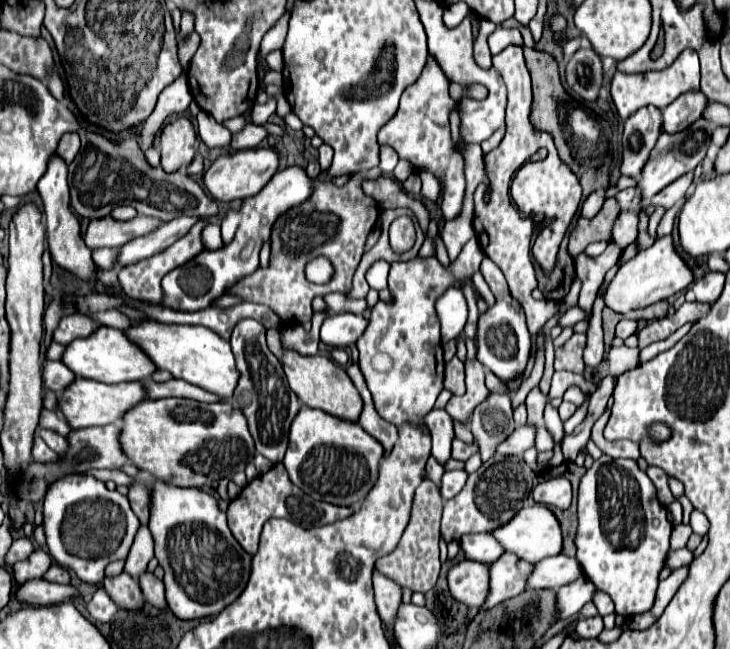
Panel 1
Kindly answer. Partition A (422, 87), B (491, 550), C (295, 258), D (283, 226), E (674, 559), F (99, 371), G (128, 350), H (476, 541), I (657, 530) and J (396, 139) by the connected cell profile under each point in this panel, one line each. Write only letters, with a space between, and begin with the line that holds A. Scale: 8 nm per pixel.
A J
B H
C D
E
F G
I

